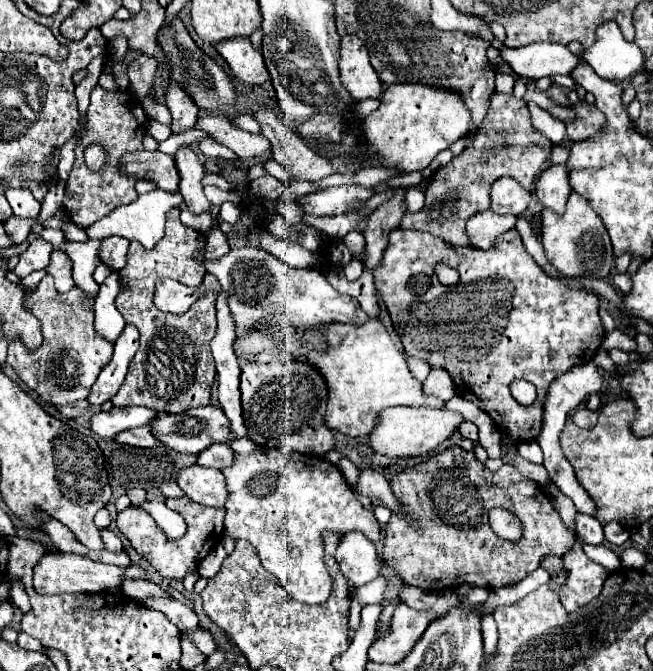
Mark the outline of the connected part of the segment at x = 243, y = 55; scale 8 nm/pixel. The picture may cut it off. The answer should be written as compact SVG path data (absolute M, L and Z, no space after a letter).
M234 37L216 45L216 51L232 69L234 77L242 83L262 85L270 79L260 51L256 51L248 37Z

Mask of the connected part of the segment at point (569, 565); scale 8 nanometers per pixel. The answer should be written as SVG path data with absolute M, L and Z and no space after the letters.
M576 543L572 551L564 555L566 585L560 587L560 603L566 611L576 611L596 599L608 577L608 571L586 557L582 545Z

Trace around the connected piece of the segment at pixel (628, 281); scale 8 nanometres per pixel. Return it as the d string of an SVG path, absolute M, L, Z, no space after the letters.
M616 273L612 279L614 279L616 289L618 289L622 295L630 293L630 289L632 289L632 277L630 277L628 273Z

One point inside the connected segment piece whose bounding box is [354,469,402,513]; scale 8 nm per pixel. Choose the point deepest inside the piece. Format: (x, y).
(370, 483)

